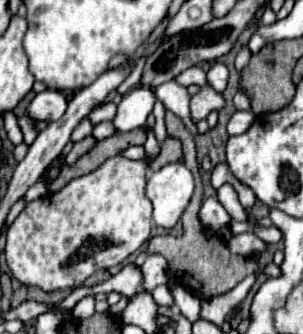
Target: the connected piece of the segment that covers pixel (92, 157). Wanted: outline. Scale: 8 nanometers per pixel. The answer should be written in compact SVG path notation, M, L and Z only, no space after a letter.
M115 132L113 136L99 140L87 154L83 154L73 166L63 166L59 176L51 182L49 192L59 192L67 182L71 182L77 176L85 176L99 168L107 158L119 154L123 150L123 132Z

